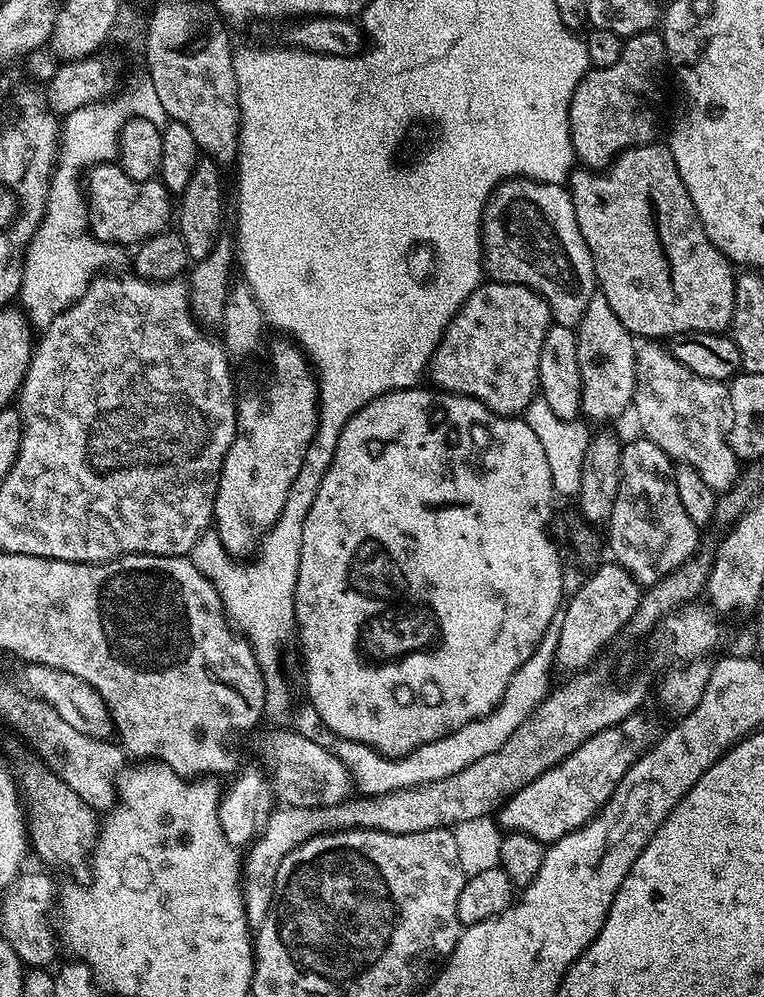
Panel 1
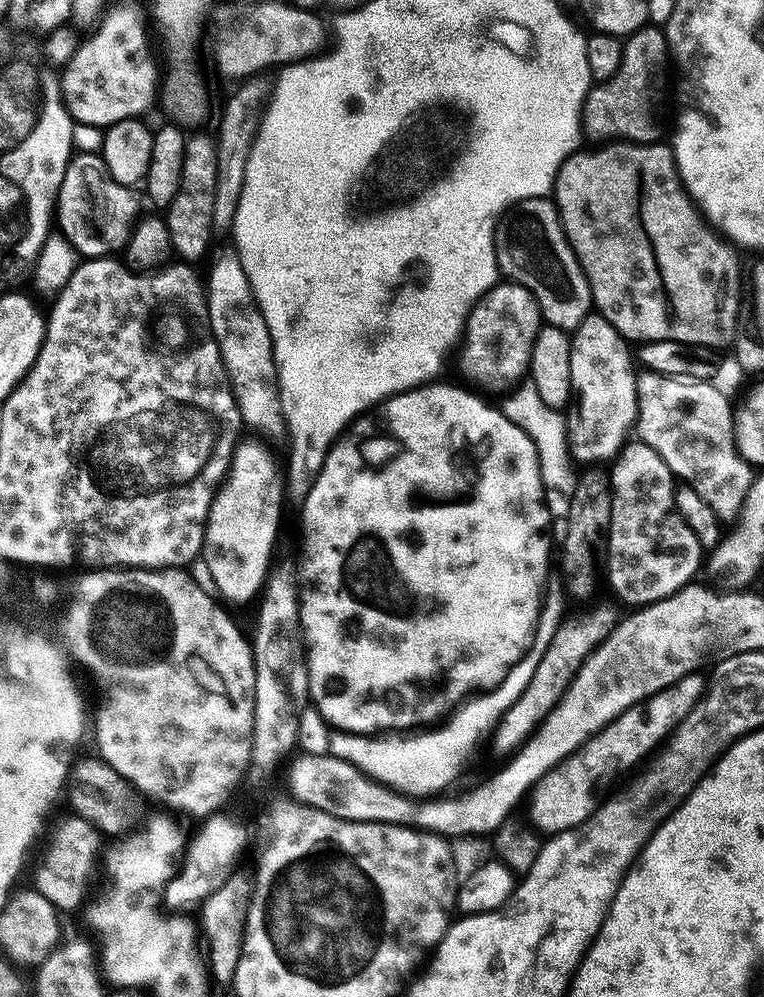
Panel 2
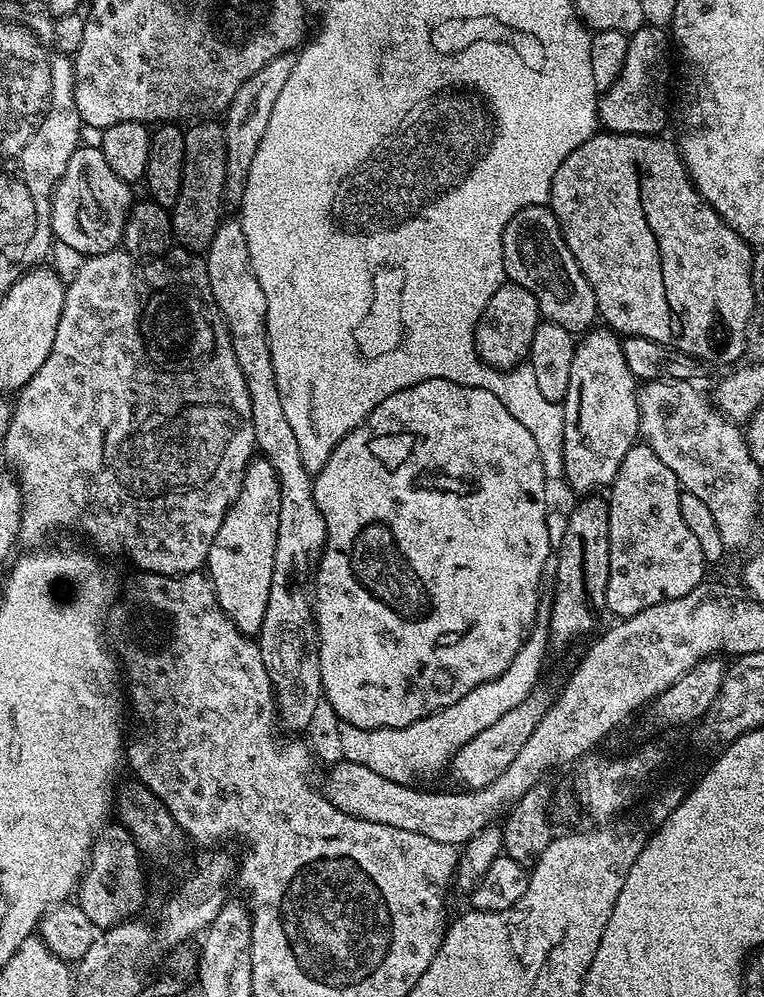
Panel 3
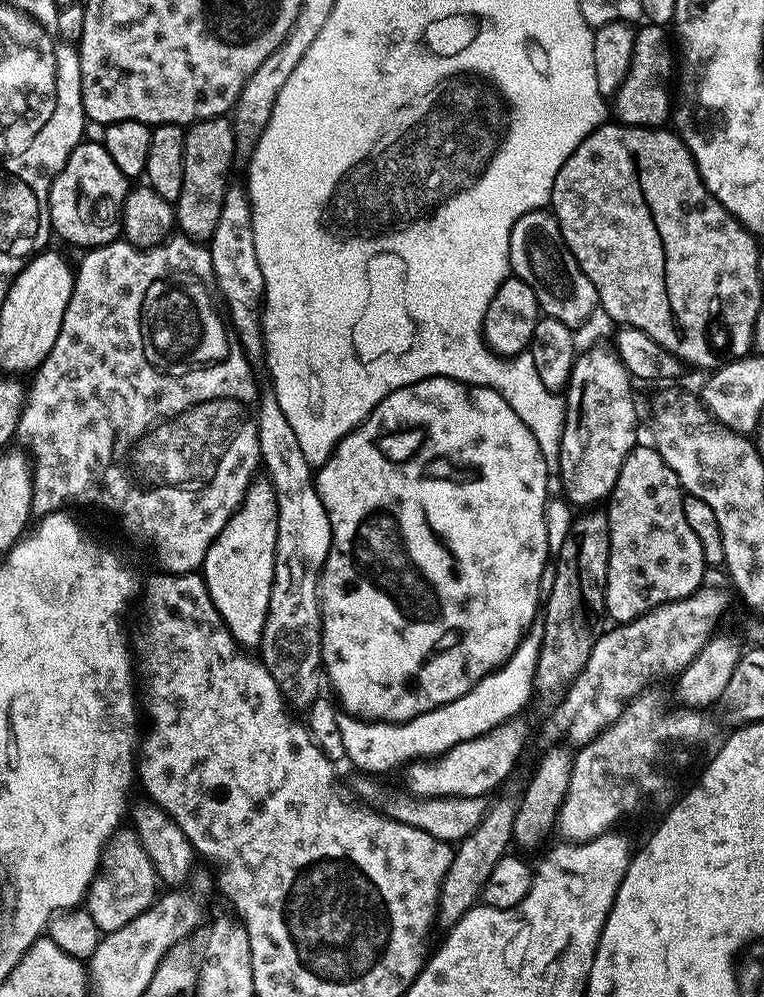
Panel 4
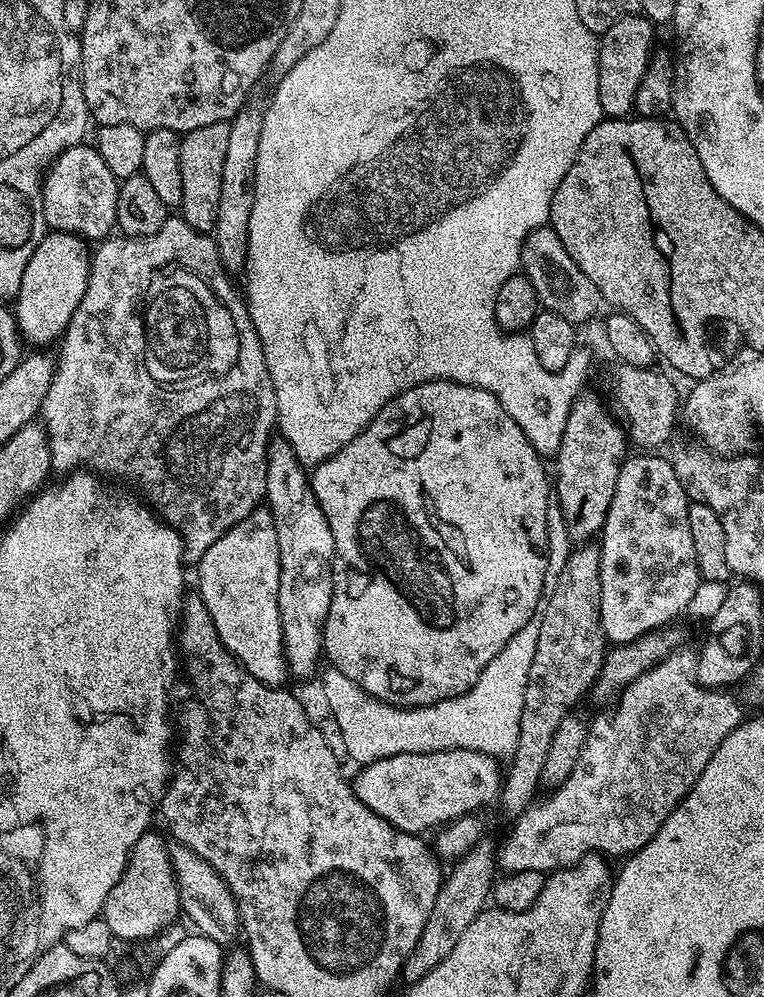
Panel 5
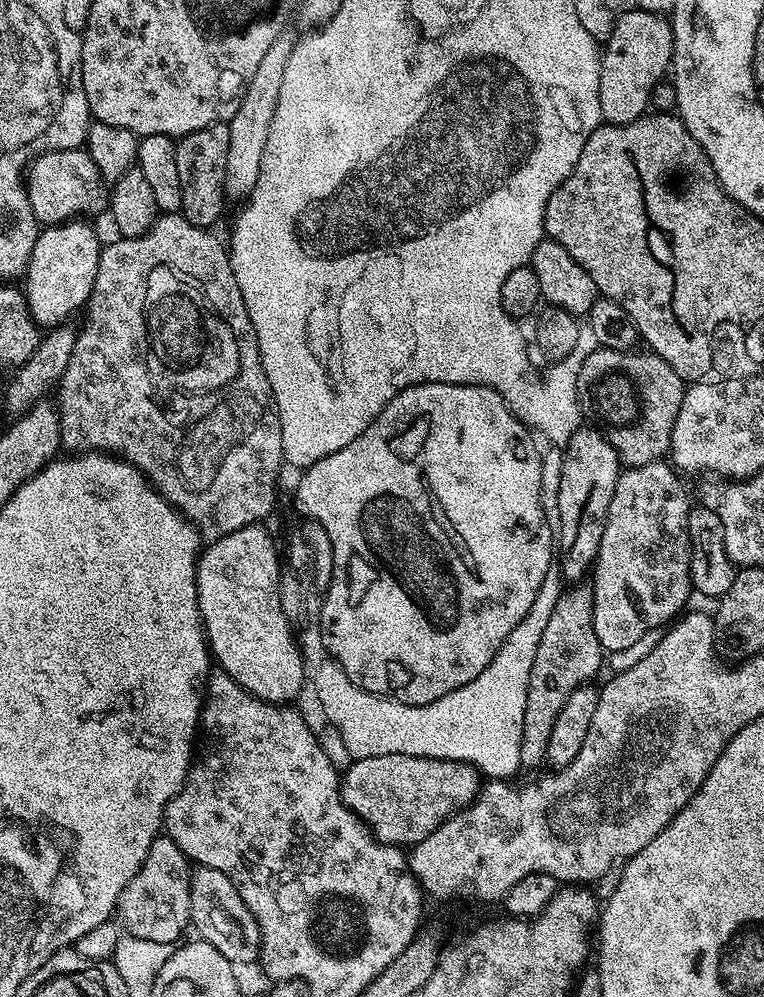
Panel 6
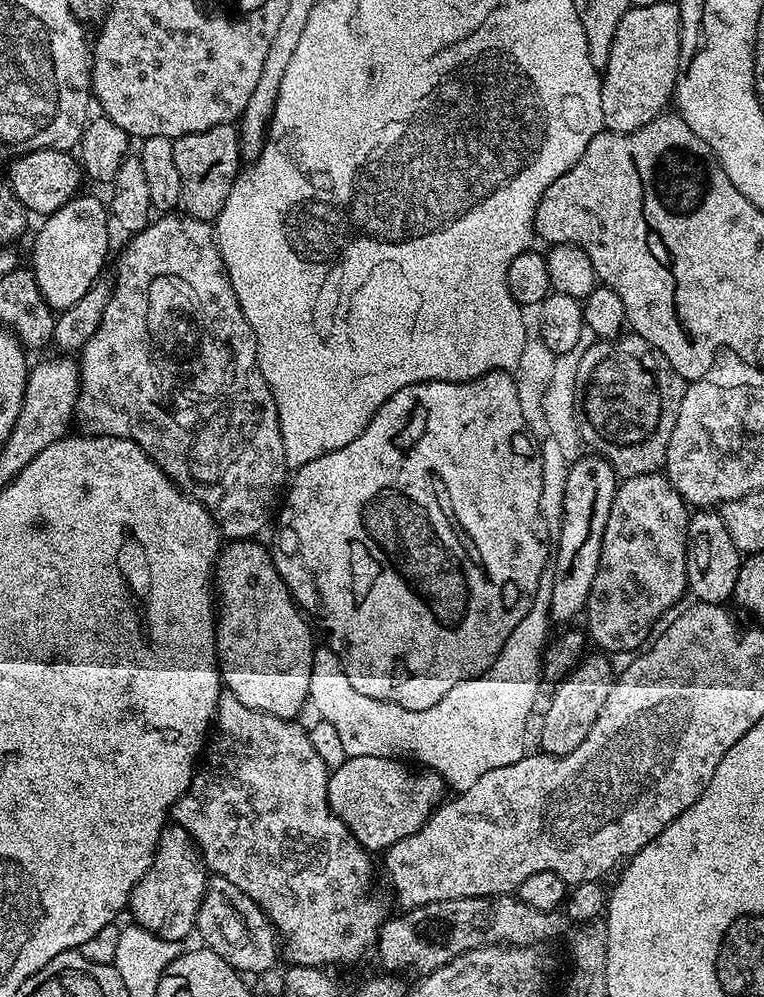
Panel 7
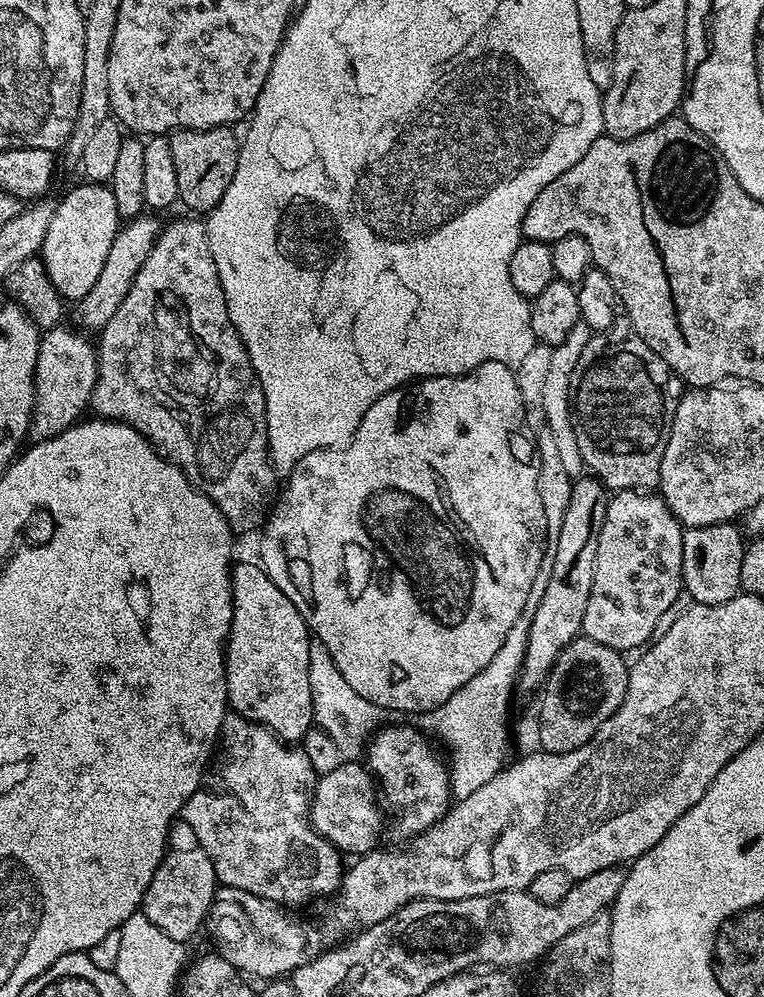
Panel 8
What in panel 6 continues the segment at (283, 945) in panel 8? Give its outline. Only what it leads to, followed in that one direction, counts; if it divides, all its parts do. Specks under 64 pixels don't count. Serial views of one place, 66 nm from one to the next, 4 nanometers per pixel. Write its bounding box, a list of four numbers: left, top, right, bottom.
[190,868,260,966]

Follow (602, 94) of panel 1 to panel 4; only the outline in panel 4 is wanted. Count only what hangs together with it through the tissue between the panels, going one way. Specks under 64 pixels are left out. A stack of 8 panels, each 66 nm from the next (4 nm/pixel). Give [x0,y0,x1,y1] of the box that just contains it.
[614,22,676,127]

